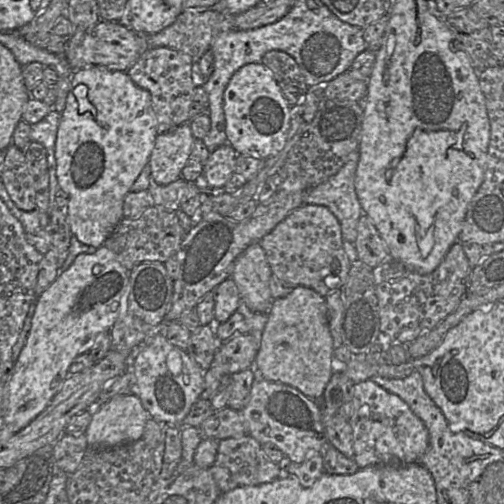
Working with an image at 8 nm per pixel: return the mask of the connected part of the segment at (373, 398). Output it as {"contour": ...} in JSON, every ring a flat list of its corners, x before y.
{"contour":[[371,379,354,384,349,423,353,431,353,459,360,469,375,465,402,467,420,463,429,445,428,430,409,405]]}

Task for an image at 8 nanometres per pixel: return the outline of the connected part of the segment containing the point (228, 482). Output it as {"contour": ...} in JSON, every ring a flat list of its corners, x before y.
{"contour":[[249,435,240,438,220,440,215,461,208,469,221,493,226,493,241,486,254,486,272,482,279,478,280,467,270,461,260,443]]}

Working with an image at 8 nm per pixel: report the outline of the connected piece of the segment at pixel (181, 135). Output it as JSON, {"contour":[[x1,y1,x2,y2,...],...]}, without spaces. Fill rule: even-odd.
{"contour":[[189,123,157,134,149,158,151,179,159,185,168,185,181,178,181,171,191,157,194,141]]}

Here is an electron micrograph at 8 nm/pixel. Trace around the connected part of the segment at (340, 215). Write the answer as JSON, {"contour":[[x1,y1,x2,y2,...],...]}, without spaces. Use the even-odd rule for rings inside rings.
{"contour":[[358,148,351,152,341,169,325,182,304,193,303,204,326,207,338,220,342,239,354,243,362,207,355,192,354,177,359,160]]}

